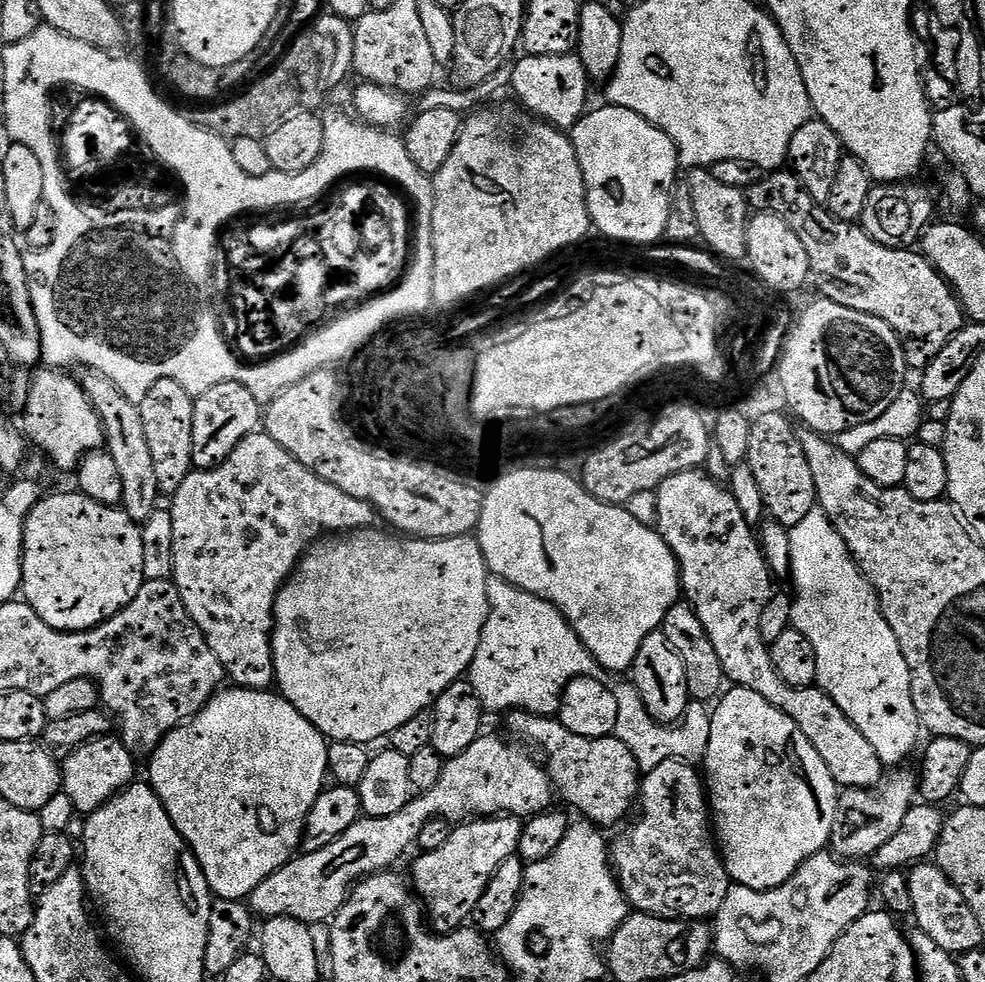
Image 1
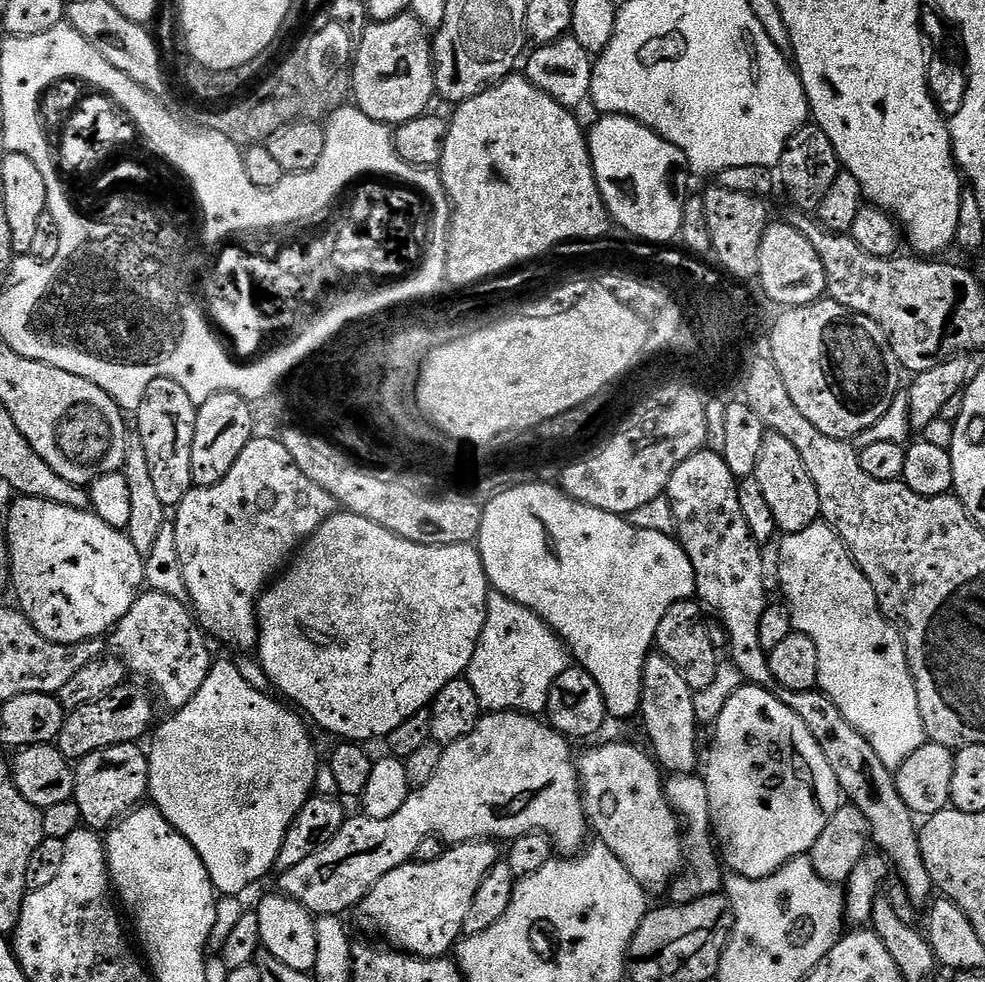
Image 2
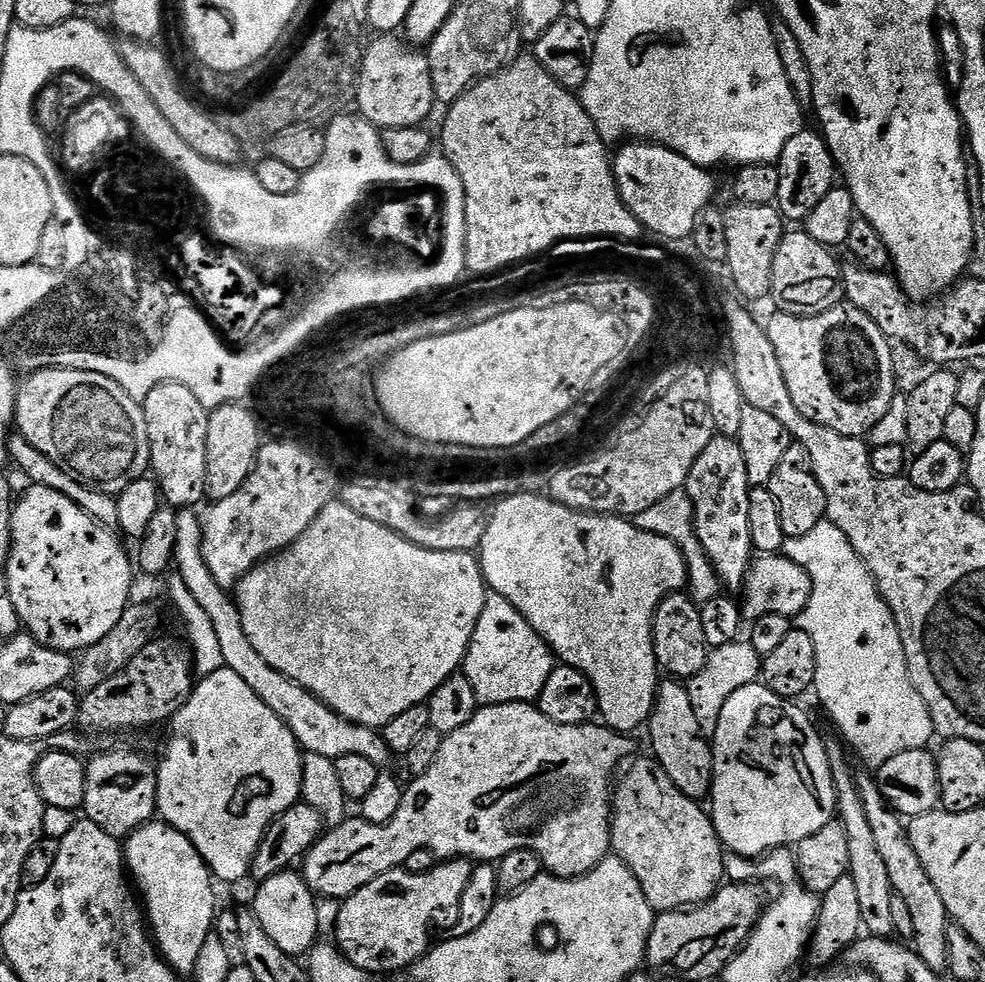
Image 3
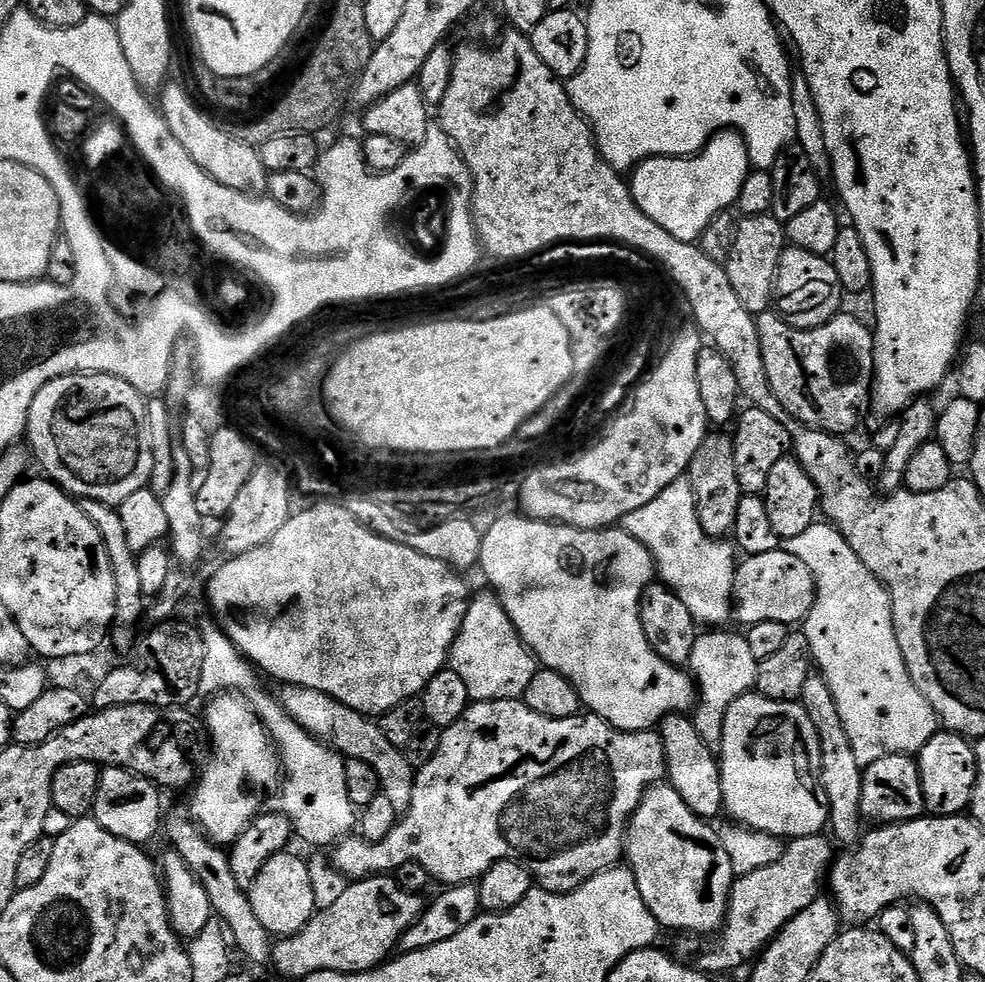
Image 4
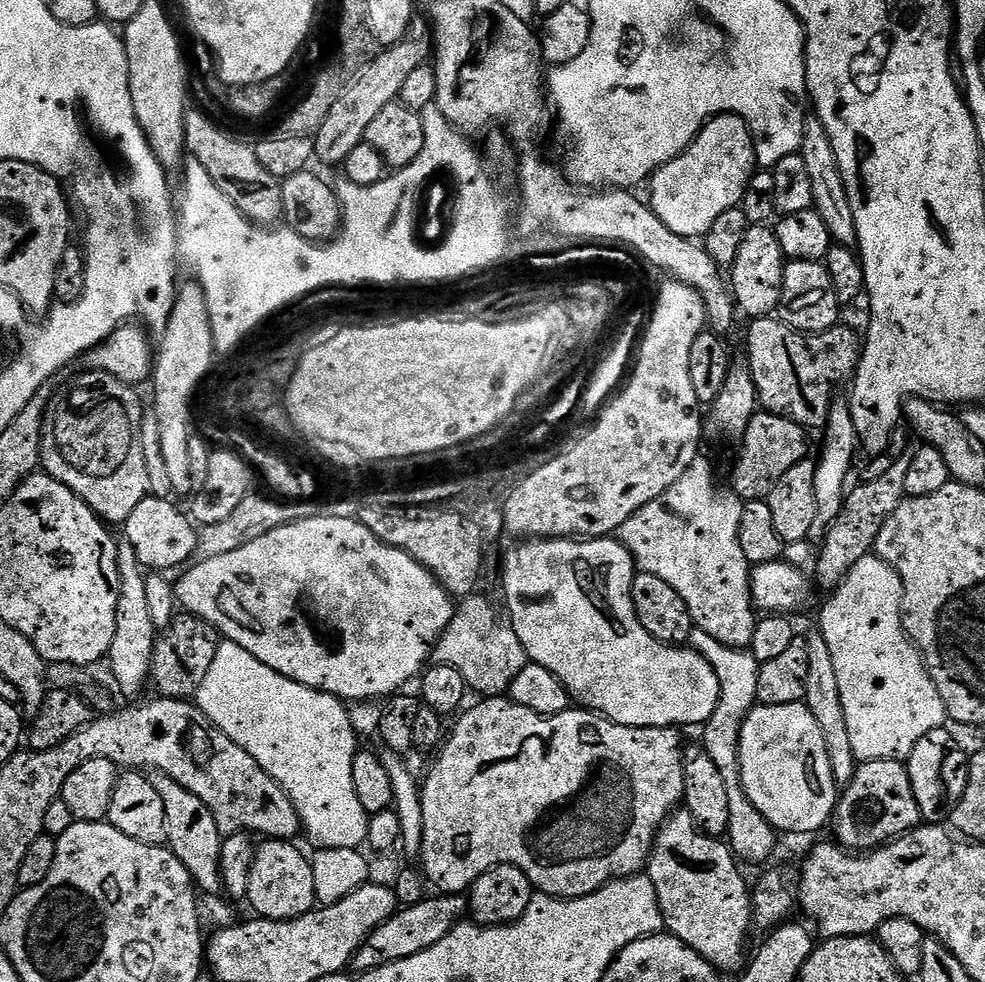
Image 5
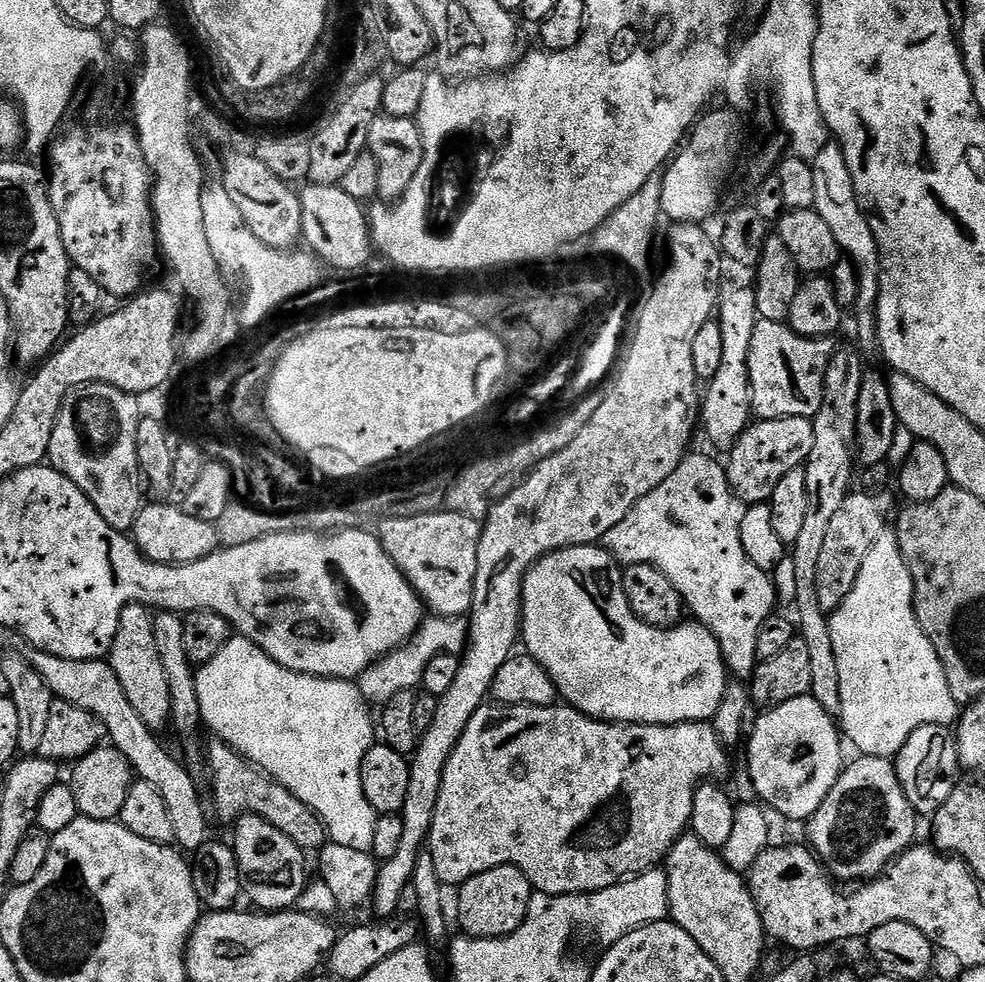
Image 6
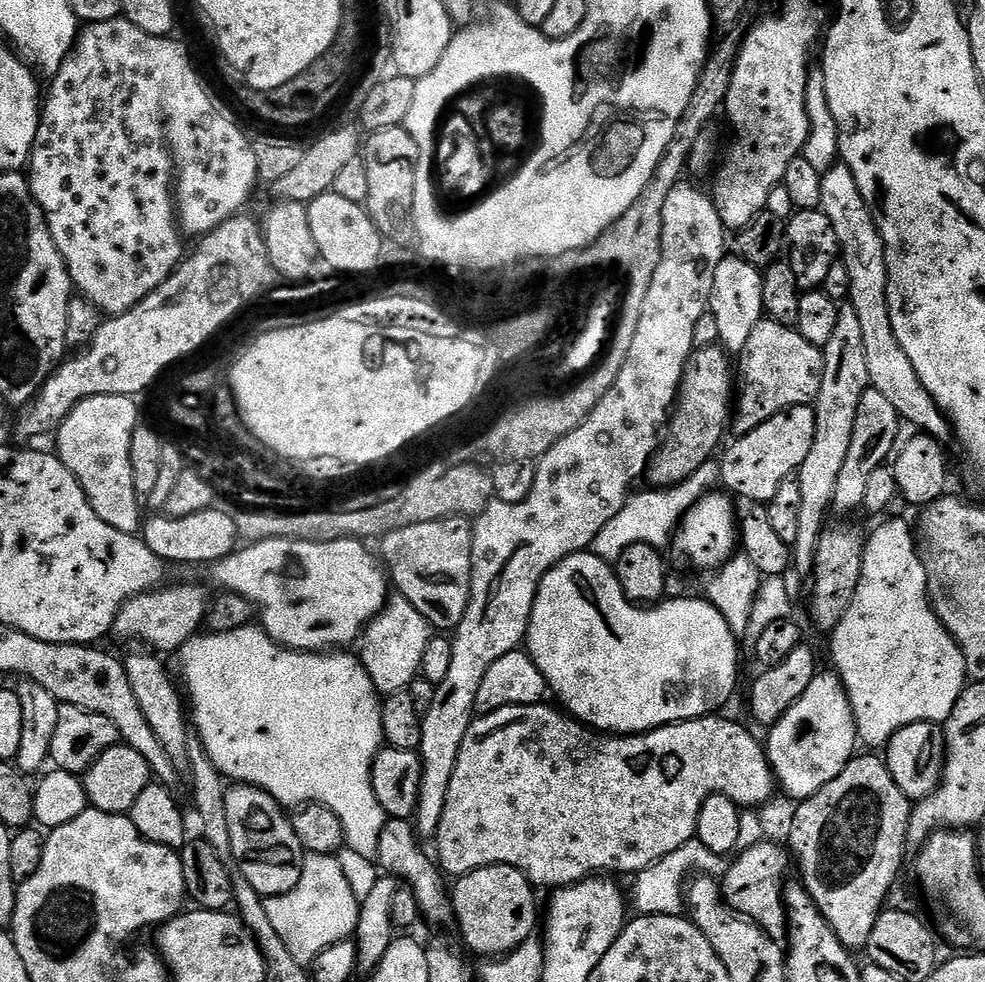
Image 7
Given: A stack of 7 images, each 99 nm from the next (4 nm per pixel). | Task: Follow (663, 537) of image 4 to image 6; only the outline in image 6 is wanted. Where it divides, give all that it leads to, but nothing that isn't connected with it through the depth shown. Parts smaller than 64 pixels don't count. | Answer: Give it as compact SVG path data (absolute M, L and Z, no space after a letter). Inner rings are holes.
M693 451L684 457L683 462L650 494L646 494L610 530L603 538L603 547L623 567L632 564L648 564L661 569L666 578L669 578L683 595L685 607L689 613L705 628L715 634L720 642L725 664L729 673L738 680L751 679L756 668L757 638L762 622L775 611L776 590L770 579L771 575L762 571L742 550L742 514L746 504L736 495L730 486L728 474L723 463L720 464L712 456L703 456Z

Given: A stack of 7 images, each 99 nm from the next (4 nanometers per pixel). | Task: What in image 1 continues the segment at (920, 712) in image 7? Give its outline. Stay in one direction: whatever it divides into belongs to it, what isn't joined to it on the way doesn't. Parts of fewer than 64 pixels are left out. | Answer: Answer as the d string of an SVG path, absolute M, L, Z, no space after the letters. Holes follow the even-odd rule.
M817 506L790 529L790 562L792 571L790 581L796 587L792 602L792 627L797 628L814 645L818 654L818 678L816 684L834 701L862 730L862 734L874 746L878 758L886 766L900 766L916 748L916 739L922 736L920 719L914 710L912 697L912 671L906 666L902 646L890 630L890 622L880 609L880 598L867 576L861 572L856 559L850 554L842 534L830 522L827 514Z

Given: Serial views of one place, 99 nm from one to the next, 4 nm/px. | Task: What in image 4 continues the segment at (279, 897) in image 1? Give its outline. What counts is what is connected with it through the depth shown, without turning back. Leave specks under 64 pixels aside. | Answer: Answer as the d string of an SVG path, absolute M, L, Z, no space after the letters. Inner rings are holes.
M523 699L518 700L491 700L490 702L473 702L468 705L466 714L462 714L462 718L458 718L458 722L454 722L449 728L444 729L442 734L442 742L438 746L438 754L434 754L434 758L430 758L430 762L426 762L426 766L422 766L415 773L416 784L413 786L413 802L409 806L409 810L404 815L397 819L394 830L390 830L390 834L386 834L386 838L382 842L374 842L365 840L359 834L349 835L347 838L335 845L336 852L336 868L340 872L345 872L346 875L352 876L348 878L363 878L373 874L392 874L396 869L406 866L406 862L418 862L422 866L426 866L426 870L432 875L433 881L439 882L441 885L451 886L454 884L466 884L469 882L479 881L480 877L486 874L486 870L490 870L490 866L494 866L494 862L499 860L521 860L527 863L532 869L533 877L538 881L539 887L544 888L547 892L572 892L578 886L582 886L590 878L594 878L599 872L605 872L607 868L615 868L625 859L626 856L626 841L628 839L628 826L632 822L632 816L638 810L638 806L644 800L644 793L652 787L653 784L659 784L665 779L666 769L668 766L667 756L664 753L664 739L660 737L659 731L649 730L647 732L623 732L618 730L612 724L606 723L601 716L593 716L591 714L581 714L574 718L546 718L542 714L538 714L534 710L530 710L524 705Z

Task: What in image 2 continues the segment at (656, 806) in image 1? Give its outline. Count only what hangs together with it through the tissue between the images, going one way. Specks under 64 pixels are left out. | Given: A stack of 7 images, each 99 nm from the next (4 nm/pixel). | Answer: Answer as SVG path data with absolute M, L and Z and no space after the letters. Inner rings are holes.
M672 774L664 781L664 793L668 805L676 811L682 825L684 842L684 865L670 885L671 903L689 904L703 896L714 896L721 891L725 869L714 847L712 819L710 818L710 794L706 794L706 782L700 774Z

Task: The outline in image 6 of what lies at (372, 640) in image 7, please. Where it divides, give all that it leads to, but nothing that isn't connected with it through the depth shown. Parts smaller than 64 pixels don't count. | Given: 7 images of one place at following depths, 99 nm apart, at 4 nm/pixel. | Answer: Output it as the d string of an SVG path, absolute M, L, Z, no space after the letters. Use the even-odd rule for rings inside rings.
M438 616L425 618L420 628L405 644L395 648L387 656L376 660L358 678L362 694L368 699L369 705L383 706L394 698L394 694L402 694L419 689L422 685L422 674L426 674L426 665L438 654L454 654L460 656L468 644L468 621L463 616Z

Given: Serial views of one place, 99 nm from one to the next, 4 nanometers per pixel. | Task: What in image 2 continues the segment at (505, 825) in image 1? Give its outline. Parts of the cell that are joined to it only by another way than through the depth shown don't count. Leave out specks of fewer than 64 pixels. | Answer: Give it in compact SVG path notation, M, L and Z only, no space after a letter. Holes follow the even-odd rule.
M467 840L465 844L445 847L442 858L434 858L434 862L409 862L390 870L390 874L378 878L378 882L360 901L358 913L361 926L381 936L376 938L395 951L420 956L423 960L447 957L464 936L466 914L470 914L470 906L474 903L474 894L478 894L478 886L482 886L482 878L486 878L496 861L501 859L501 849L499 852L496 848L499 847L490 840Z

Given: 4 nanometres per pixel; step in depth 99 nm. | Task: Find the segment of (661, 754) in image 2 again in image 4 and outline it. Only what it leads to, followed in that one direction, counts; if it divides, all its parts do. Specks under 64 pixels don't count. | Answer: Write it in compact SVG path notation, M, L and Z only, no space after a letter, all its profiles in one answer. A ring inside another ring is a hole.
M673 714L660 721L658 725L660 737L664 739L664 753L667 756L667 779L673 788L682 794L682 802L694 810L694 814L703 820L715 821L719 812L725 811L723 780L720 777L720 762L713 745L707 744L698 734L696 721L688 714Z

